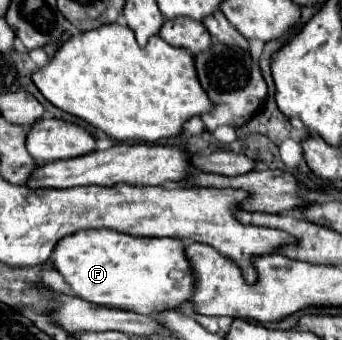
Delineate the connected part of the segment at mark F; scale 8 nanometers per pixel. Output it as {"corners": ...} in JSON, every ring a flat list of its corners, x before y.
{"corners":[[108,229,74,233,58,241,52,263,76,297,144,315,178,307,190,299,194,285,184,243,168,237,144,237,144,241,136,241,134,237,120,237,120,233,108,233]]}

